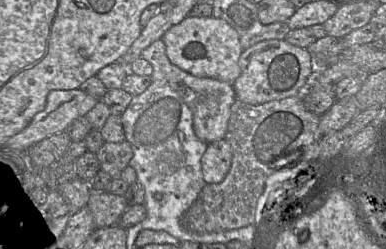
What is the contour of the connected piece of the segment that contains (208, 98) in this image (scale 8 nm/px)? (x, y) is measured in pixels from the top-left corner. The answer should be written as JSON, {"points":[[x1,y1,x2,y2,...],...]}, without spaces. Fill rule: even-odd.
{"points":[[159,39,143,50,141,57,153,66,152,81,176,91,190,108,193,115,193,128,203,142,224,139,230,118,231,107,236,100,232,84,208,77,197,77,171,63,166,53,166,45]]}

